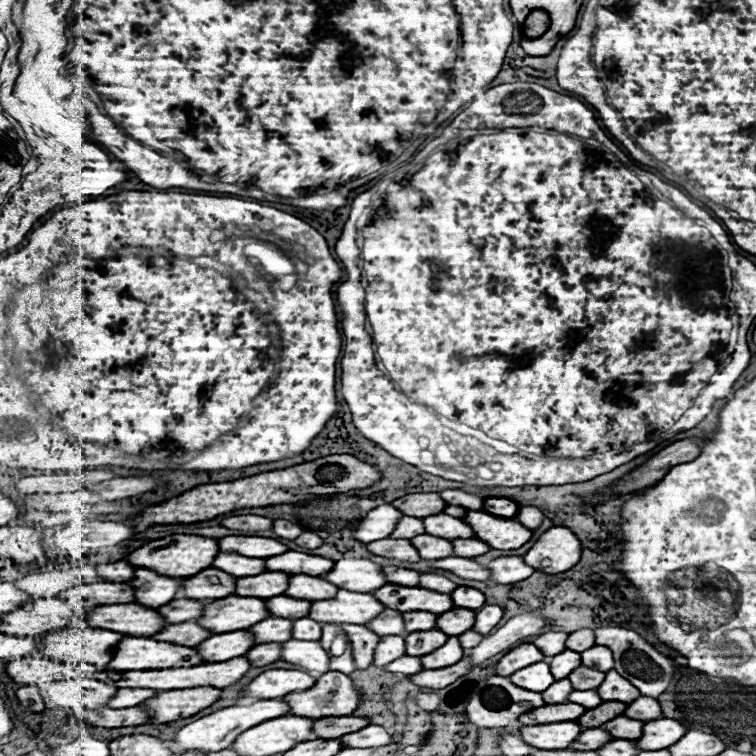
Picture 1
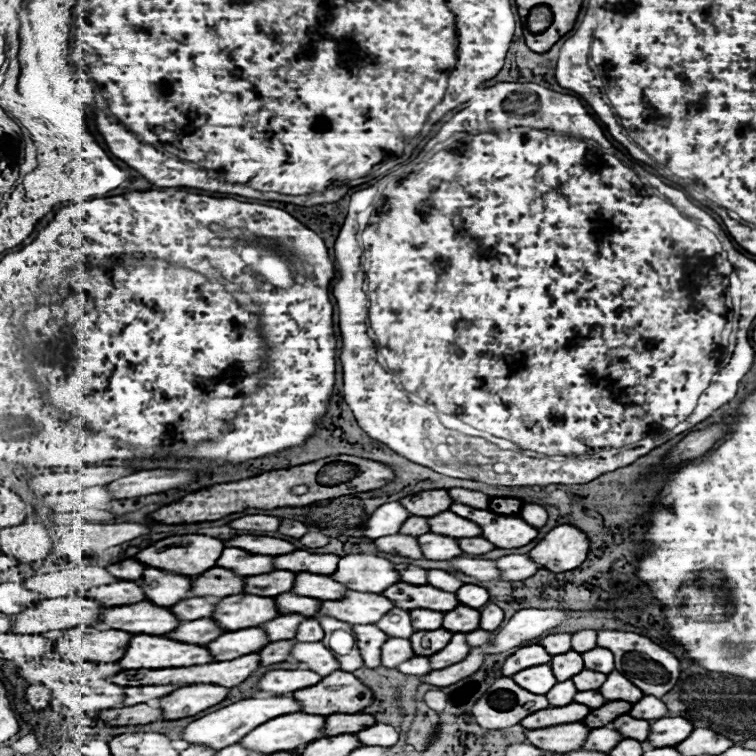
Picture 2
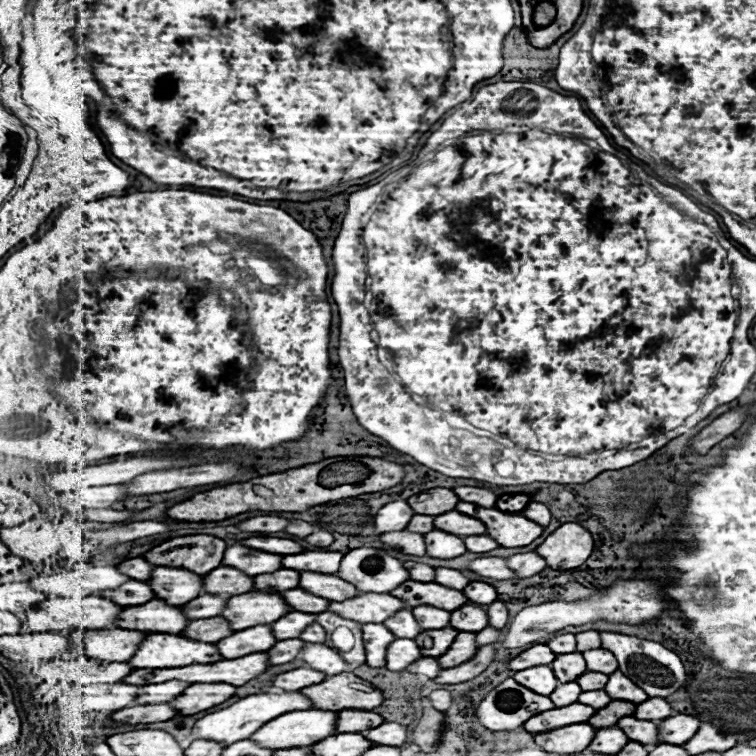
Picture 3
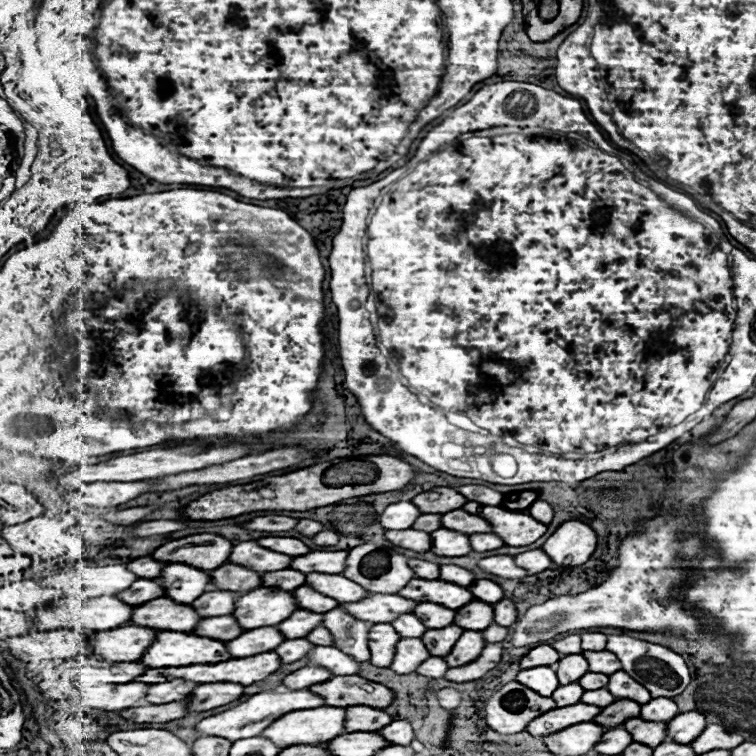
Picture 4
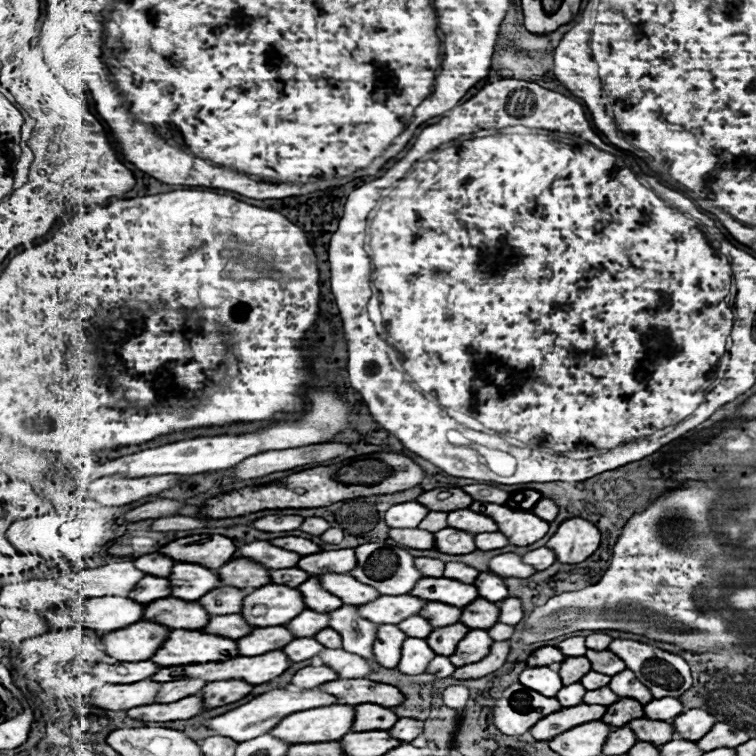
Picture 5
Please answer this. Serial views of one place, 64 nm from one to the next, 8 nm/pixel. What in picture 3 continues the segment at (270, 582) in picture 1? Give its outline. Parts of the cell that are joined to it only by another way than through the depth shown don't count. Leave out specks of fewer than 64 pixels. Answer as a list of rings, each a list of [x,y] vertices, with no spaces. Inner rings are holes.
[[[276,570],[272,574],[260,574],[254,576],[254,590],[264,590],[264,592],[286,592],[292,588],[298,588],[300,582],[300,572],[296,570]]]

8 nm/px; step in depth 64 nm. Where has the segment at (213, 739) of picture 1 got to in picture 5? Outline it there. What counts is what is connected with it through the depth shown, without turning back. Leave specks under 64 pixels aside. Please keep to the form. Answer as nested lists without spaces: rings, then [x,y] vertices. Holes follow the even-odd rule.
[[[276,688],[276,690],[264,692],[256,698],[252,698],[244,706],[238,706],[238,708],[230,710],[222,716],[206,720],[206,728],[216,730],[216,734],[228,736],[236,742],[238,740],[252,740],[252,736],[268,734],[272,728],[276,728],[276,724],[280,720],[284,720],[284,716],[290,716],[292,712],[302,712],[304,708],[320,708],[320,704],[336,704],[336,696],[332,696],[328,692],[320,692],[320,688],[302,690],[302,692],[290,692],[290,690],[284,690],[284,688]]]

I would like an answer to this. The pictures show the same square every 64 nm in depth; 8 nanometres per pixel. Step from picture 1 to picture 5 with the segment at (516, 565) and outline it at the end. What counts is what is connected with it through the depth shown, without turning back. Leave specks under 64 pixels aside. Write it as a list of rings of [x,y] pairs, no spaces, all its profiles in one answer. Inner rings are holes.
[[[542,546],[538,550],[532,550],[532,552],[526,552],[522,558],[524,558],[526,564],[532,564],[536,570],[546,570],[548,566],[552,566],[556,562],[554,552],[546,546]]]

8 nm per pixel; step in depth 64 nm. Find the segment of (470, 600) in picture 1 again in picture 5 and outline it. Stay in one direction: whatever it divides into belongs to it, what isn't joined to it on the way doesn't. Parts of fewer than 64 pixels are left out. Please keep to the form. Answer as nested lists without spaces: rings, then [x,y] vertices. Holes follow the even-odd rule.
[[[482,572],[478,578],[476,578],[476,588],[478,588],[478,594],[480,598],[486,598],[486,600],[492,600],[492,602],[502,602],[508,598],[508,588],[506,588],[506,582],[502,576],[498,574],[492,574],[492,572]]]

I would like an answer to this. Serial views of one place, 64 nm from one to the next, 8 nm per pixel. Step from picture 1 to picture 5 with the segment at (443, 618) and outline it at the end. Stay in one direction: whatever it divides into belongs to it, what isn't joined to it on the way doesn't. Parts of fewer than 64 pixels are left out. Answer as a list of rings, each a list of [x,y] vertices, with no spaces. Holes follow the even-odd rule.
[[[478,598],[472,604],[464,606],[460,622],[466,624],[468,628],[484,628],[484,630],[488,630],[498,622],[498,616],[500,616],[500,604]]]

